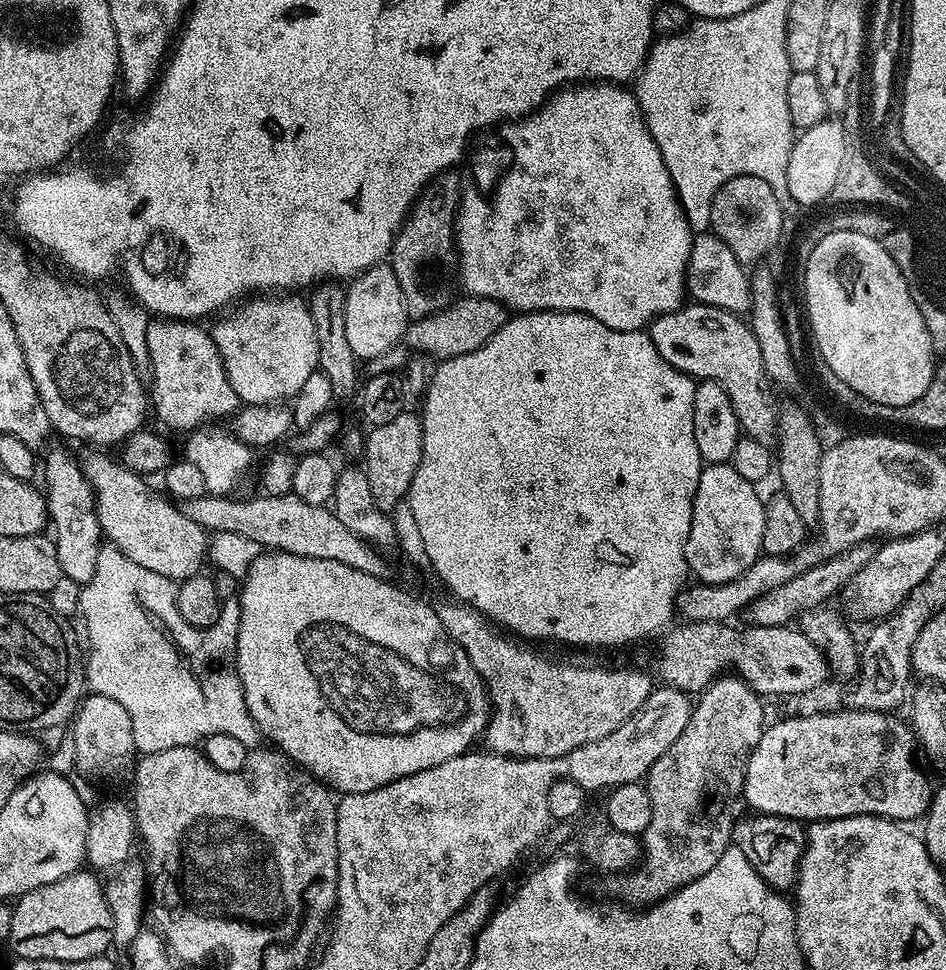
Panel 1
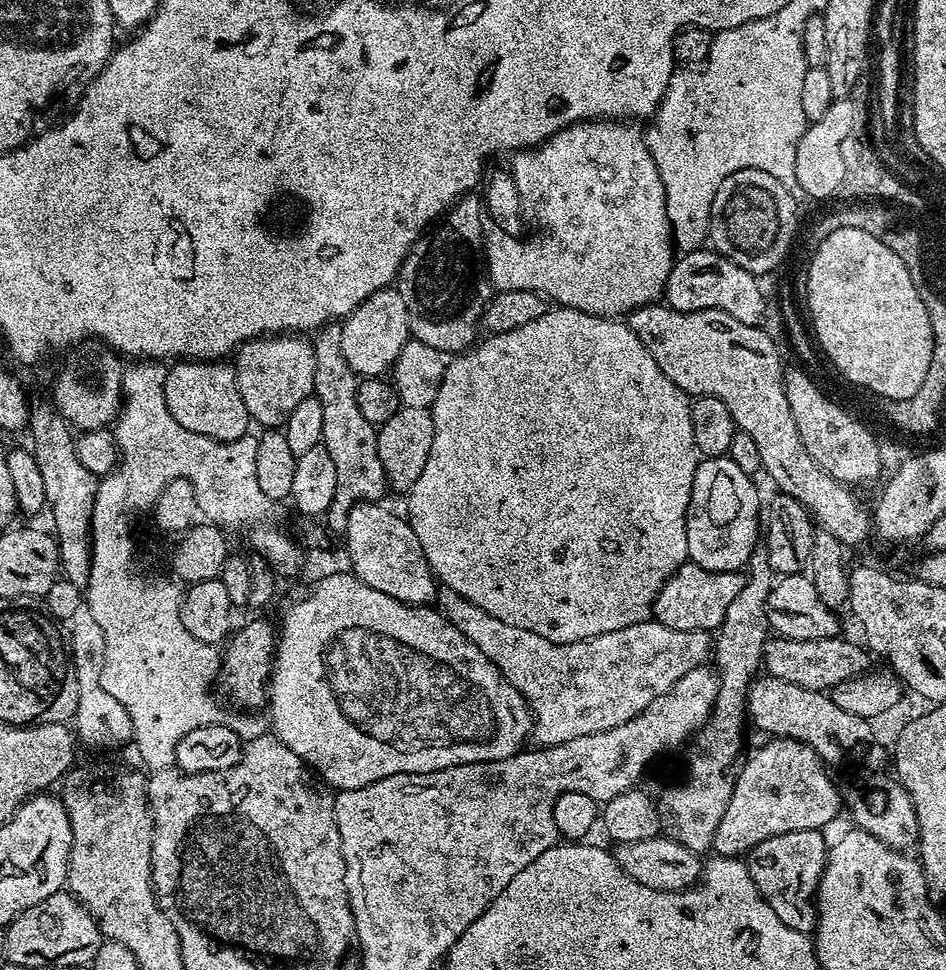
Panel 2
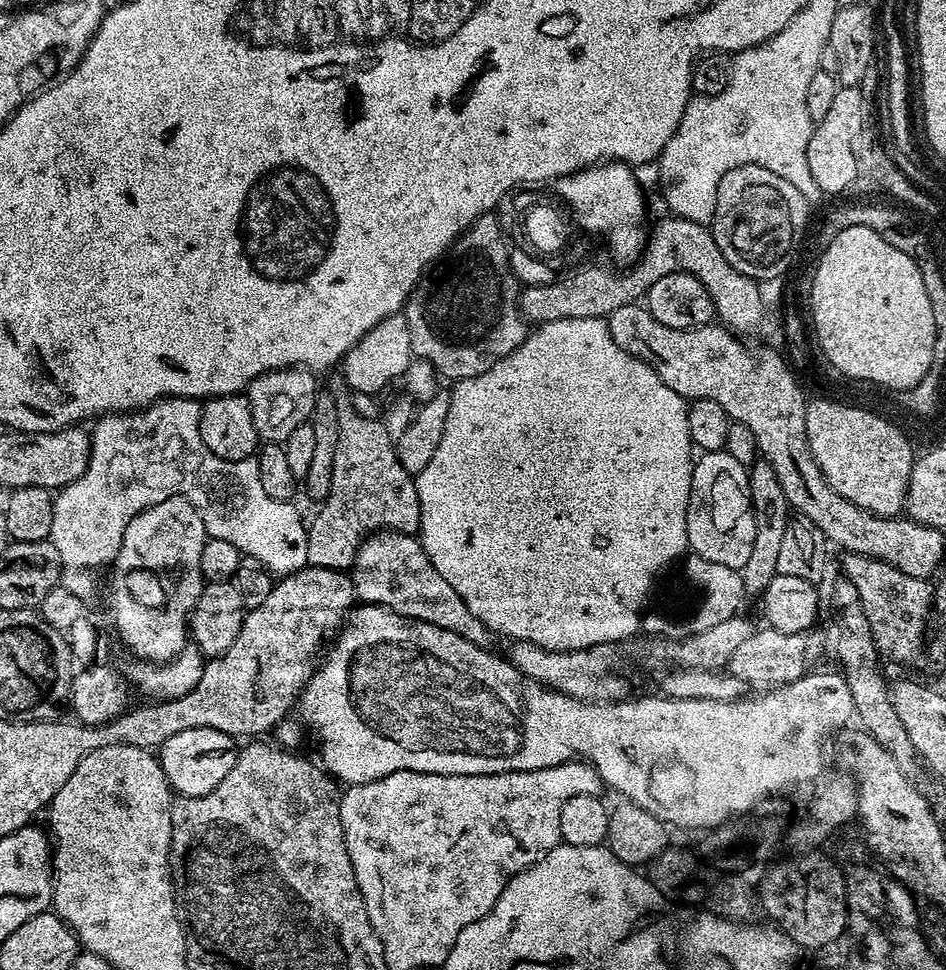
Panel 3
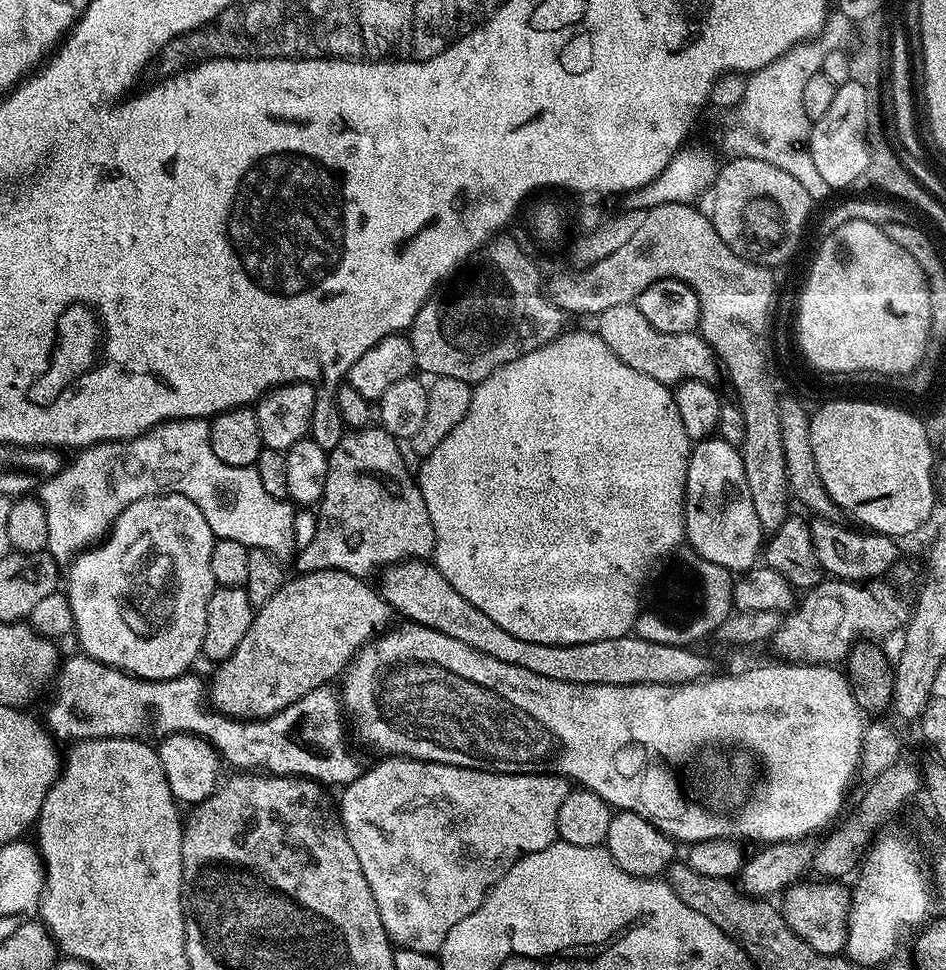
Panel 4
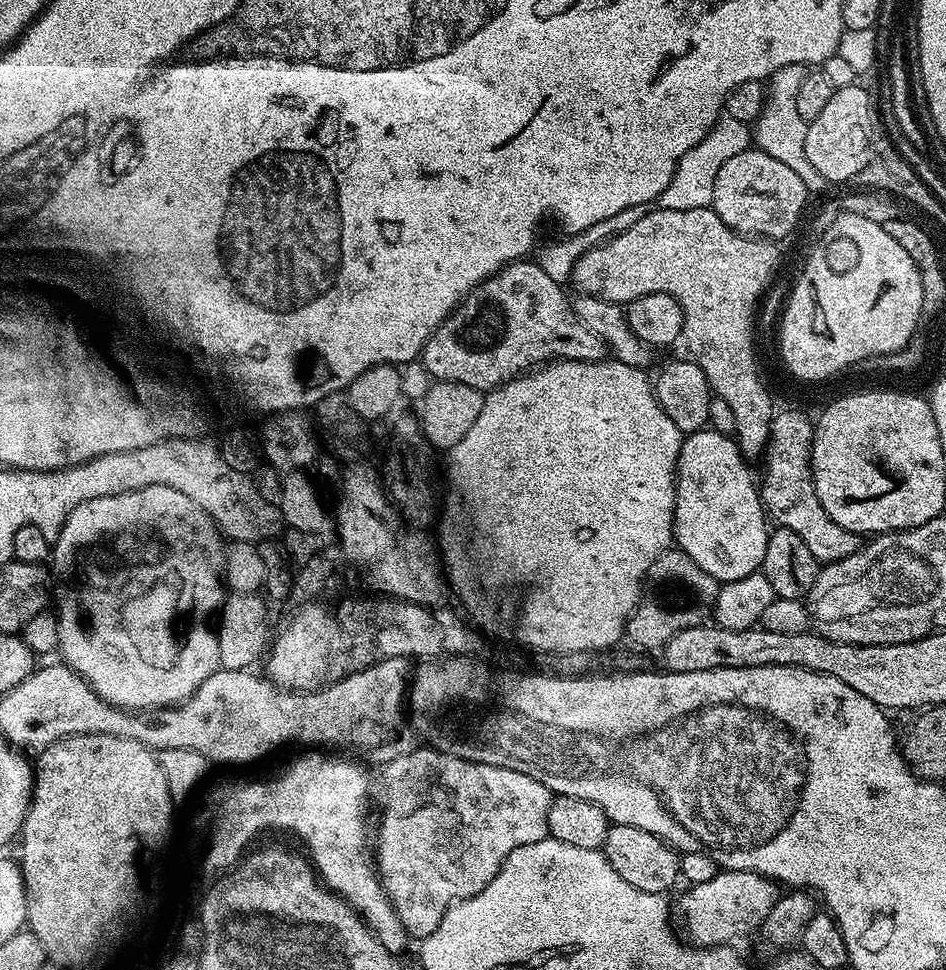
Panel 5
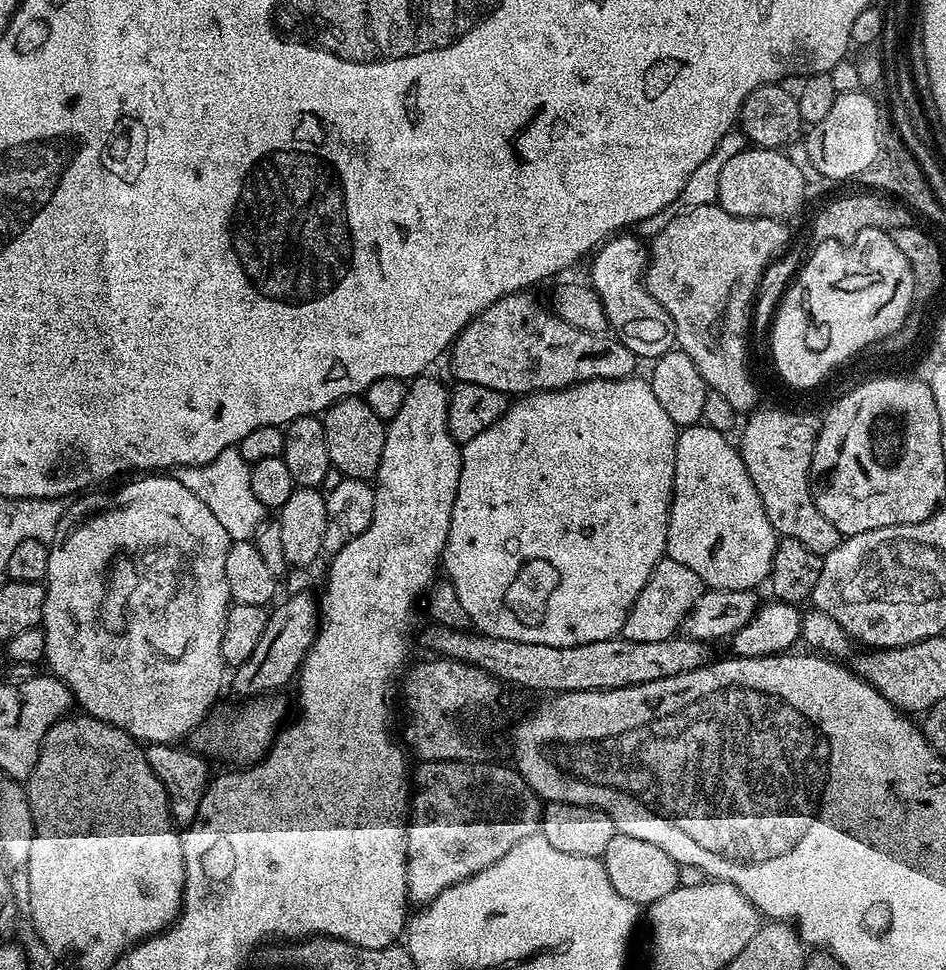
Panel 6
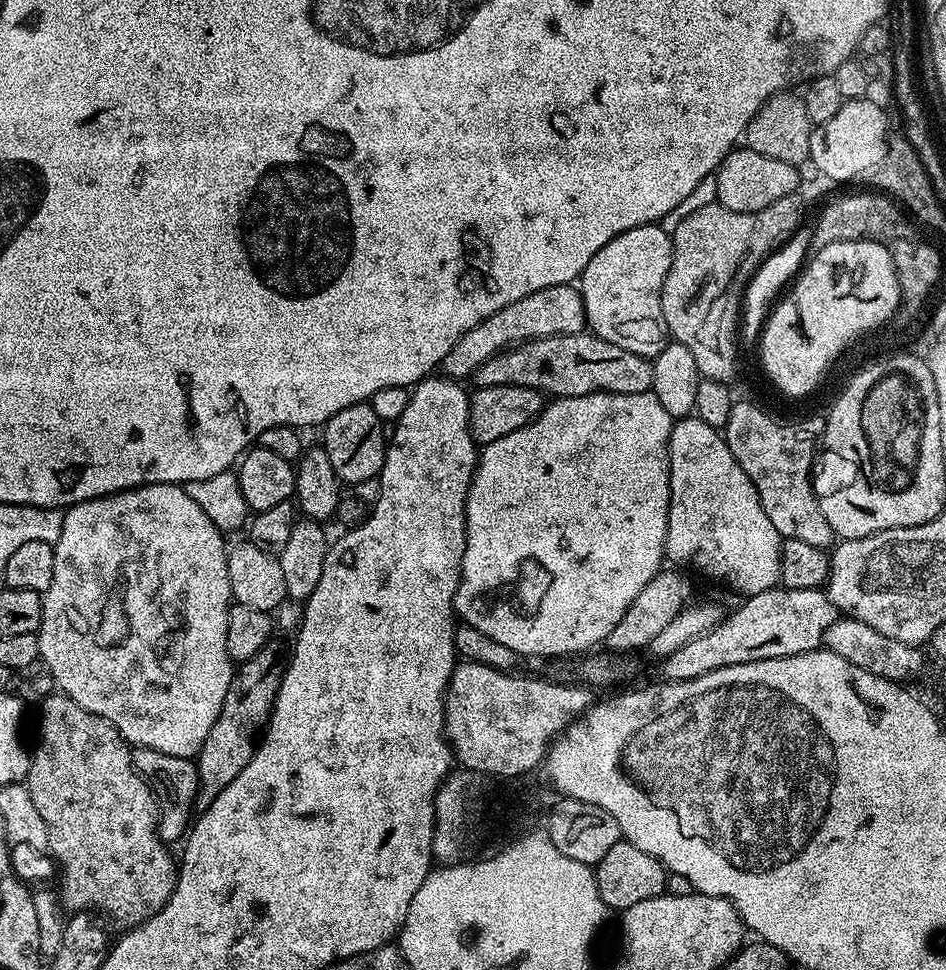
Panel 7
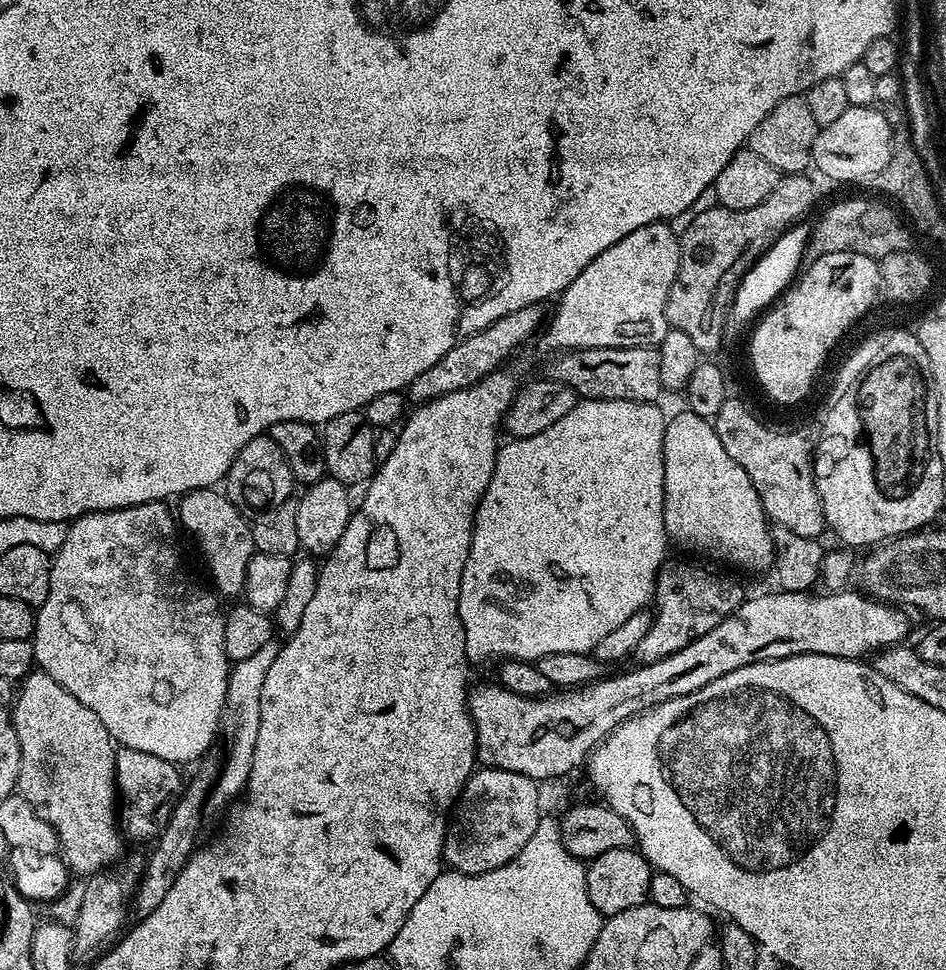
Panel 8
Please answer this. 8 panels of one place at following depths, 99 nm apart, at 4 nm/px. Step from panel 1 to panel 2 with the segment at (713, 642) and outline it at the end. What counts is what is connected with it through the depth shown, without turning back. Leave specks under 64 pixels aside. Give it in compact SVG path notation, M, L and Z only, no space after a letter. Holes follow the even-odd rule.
M839 634L817 640L795 641L794 638L777 635L769 639L764 646L763 667L767 675L777 676L786 682L794 682L794 686L802 686L806 690L815 692L833 690L839 683L853 680L871 669L871 653L858 642L857 645L843 638L844 636Z

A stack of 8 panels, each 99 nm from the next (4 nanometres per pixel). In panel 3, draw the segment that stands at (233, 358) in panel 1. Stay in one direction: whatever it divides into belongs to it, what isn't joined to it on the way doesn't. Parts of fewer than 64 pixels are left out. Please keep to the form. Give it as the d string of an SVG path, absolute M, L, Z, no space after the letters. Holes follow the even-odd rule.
M279 368L254 378L246 389L250 414L254 418L254 430L264 442L282 442L298 430L300 424L312 419L315 400L318 395L317 377L307 368Z

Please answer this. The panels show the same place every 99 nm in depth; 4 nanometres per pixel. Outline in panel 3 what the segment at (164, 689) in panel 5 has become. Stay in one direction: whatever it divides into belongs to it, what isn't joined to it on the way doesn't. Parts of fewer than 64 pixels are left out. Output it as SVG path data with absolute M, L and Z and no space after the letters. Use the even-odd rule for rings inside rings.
M182 496L151 504L126 526L124 544L118 550L111 569L112 577L108 580L108 608L112 611L112 624L121 642L132 651L133 657L149 662L167 662L186 647L186 637L190 632L188 617L192 615L206 583L202 574L205 539L205 517Z

